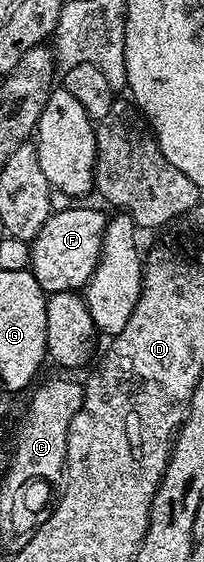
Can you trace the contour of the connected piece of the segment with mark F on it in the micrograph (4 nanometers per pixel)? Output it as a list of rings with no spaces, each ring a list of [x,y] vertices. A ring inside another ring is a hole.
[[[62,208],[59,212],[58,209],[51,211],[44,226],[40,226],[40,234],[36,234],[36,238],[28,244],[28,270],[36,282],[40,282],[43,292],[51,294],[85,289],[101,256],[101,242],[107,221],[107,214],[98,208]]]

